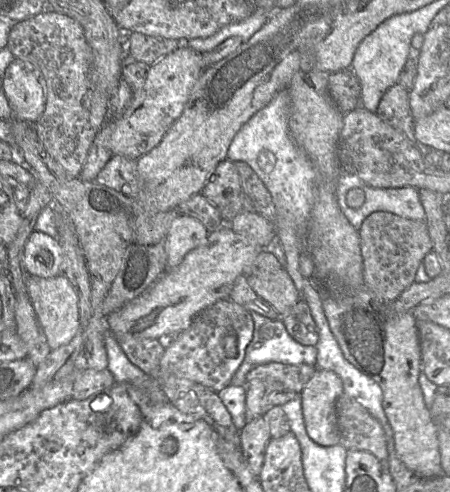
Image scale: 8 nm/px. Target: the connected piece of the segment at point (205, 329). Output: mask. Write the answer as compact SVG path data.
M229 298L219 300L201 312L186 330L167 341L160 370L163 374L194 381L218 393L230 385L244 360L253 333L254 321L250 312Z

